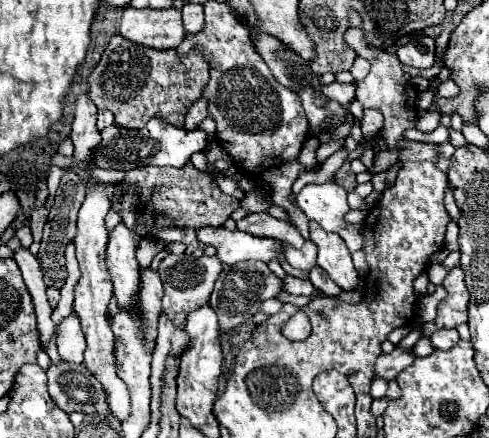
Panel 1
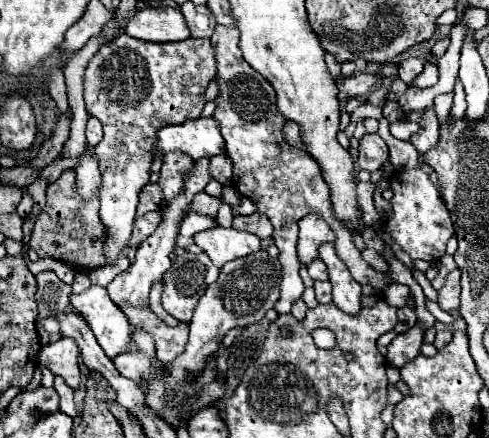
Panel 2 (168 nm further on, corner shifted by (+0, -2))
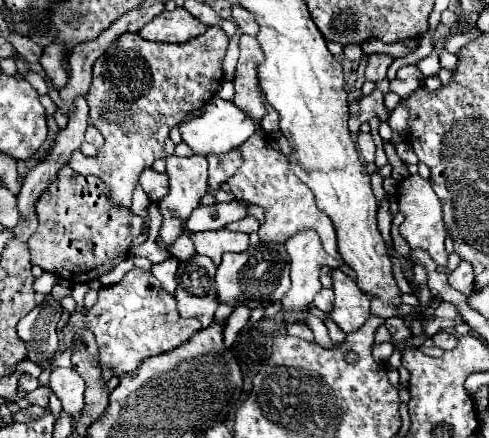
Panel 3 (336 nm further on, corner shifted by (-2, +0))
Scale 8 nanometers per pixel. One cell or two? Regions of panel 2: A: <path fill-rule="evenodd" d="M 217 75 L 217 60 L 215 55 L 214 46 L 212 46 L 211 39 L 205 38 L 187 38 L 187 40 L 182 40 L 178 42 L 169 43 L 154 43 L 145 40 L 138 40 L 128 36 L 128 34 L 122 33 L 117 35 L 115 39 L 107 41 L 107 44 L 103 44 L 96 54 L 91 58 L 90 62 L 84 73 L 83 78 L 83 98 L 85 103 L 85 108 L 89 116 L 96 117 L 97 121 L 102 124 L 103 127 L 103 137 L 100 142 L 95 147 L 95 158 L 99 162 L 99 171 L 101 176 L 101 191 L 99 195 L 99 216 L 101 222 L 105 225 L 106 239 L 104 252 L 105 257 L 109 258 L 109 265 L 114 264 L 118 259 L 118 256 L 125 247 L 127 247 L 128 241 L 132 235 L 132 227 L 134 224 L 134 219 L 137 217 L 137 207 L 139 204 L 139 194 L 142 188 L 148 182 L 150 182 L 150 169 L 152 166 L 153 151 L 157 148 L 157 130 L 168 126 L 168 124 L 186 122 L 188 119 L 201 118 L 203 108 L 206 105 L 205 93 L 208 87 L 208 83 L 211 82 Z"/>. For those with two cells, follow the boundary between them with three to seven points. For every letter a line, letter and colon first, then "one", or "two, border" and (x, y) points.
A: one

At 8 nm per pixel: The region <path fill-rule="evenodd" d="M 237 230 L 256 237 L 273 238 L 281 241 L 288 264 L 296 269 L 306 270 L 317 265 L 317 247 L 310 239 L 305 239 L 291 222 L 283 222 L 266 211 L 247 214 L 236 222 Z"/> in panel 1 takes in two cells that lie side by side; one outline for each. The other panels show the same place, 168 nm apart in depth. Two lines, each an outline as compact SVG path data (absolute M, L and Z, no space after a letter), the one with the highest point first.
M266 211L247 214L236 222L237 230L256 237L273 238L273 240L290 243L295 248L301 248L305 242L298 228L291 222L283 222Z
M305 239L301 248L295 248L290 243L281 243L284 249L284 256L288 264L294 266L296 269L306 270L309 272L310 268L317 265L317 247L310 239Z

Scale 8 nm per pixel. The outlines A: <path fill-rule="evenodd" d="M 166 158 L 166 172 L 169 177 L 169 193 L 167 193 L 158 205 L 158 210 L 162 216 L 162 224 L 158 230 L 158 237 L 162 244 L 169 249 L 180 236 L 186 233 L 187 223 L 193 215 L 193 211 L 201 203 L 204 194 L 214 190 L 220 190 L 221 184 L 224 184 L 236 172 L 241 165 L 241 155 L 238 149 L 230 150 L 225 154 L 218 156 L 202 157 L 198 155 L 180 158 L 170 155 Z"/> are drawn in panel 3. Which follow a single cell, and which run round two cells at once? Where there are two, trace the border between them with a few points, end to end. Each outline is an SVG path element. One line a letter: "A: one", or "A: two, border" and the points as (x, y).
A: two, border (207, 157), (207, 186), (209, 188)

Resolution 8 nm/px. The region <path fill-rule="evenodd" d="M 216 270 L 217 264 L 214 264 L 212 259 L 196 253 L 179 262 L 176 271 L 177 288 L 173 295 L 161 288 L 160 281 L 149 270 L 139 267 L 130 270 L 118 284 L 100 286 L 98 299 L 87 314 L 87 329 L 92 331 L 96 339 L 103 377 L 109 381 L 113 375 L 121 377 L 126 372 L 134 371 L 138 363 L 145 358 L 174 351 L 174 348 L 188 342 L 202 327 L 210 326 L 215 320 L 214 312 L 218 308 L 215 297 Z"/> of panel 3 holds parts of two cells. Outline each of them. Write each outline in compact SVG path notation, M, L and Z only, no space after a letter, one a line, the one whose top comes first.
M194 254L179 262L176 271L177 288L175 304L183 318L195 318L202 327L210 326L218 308L215 297L215 273L217 264L203 254Z
M133 268L118 284L100 286L97 298L87 314L87 329L96 339L103 377L107 381L113 375L121 377L134 371L138 363L149 356L174 351L202 329L197 319L183 318L178 313L174 296L143 268Z

